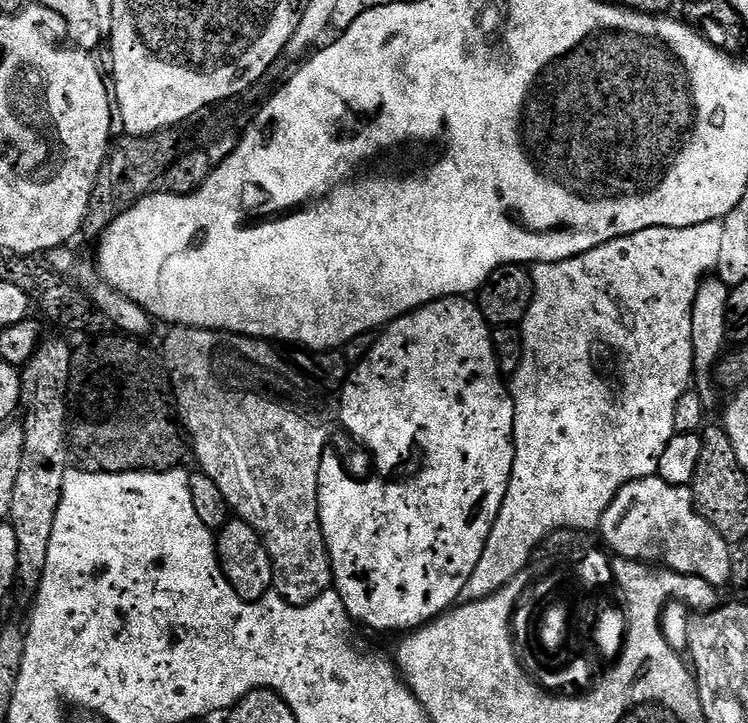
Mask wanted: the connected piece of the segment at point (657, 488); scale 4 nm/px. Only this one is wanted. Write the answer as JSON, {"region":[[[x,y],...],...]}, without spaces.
{"region":[[[659,474],[626,485],[606,510],[599,531],[617,557],[651,562],[684,576],[706,578],[717,586],[732,576],[729,541],[694,507],[691,487],[666,482]]]}

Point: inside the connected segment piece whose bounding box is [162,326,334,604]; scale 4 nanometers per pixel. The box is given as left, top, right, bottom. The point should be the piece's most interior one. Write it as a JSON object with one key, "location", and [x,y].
{"location":[261,429]}

